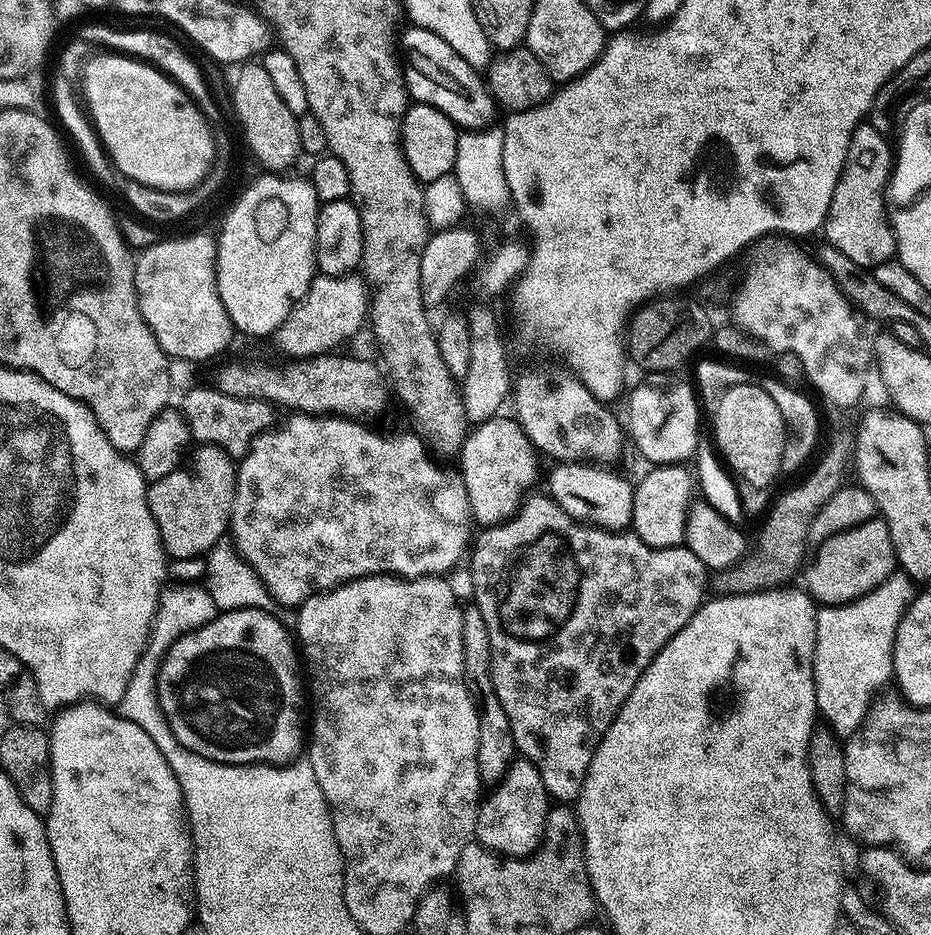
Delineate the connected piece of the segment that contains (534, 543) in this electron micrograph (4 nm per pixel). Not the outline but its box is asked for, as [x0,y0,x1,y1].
[470,494,710,802]

